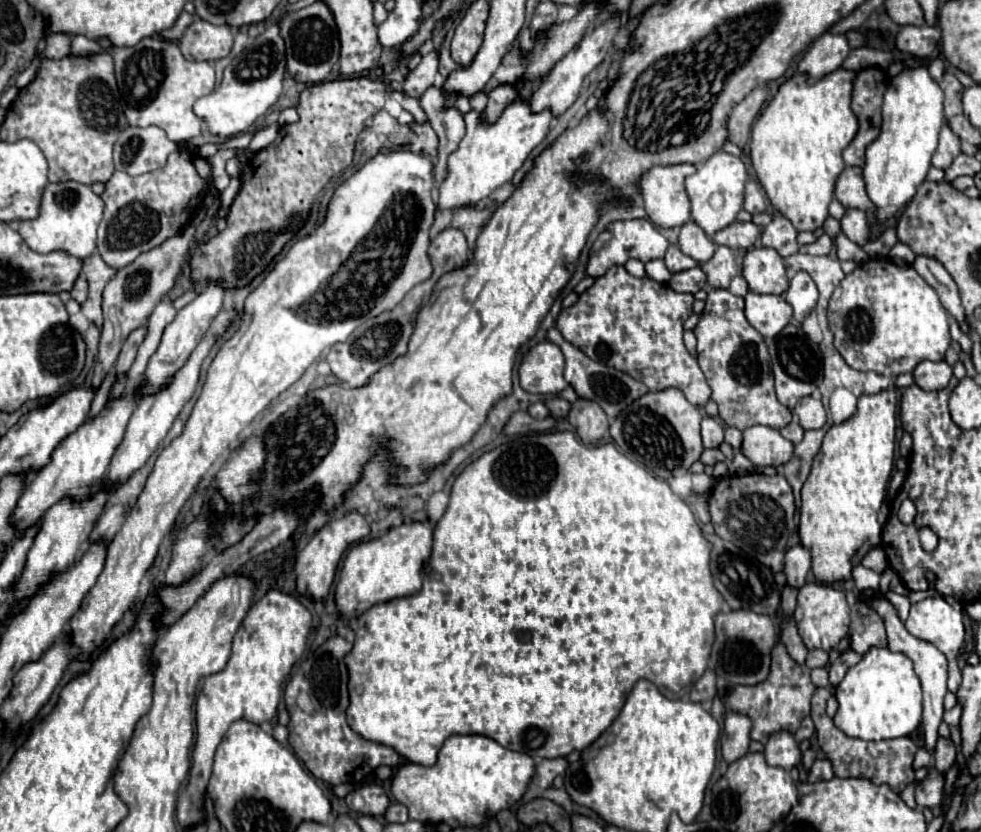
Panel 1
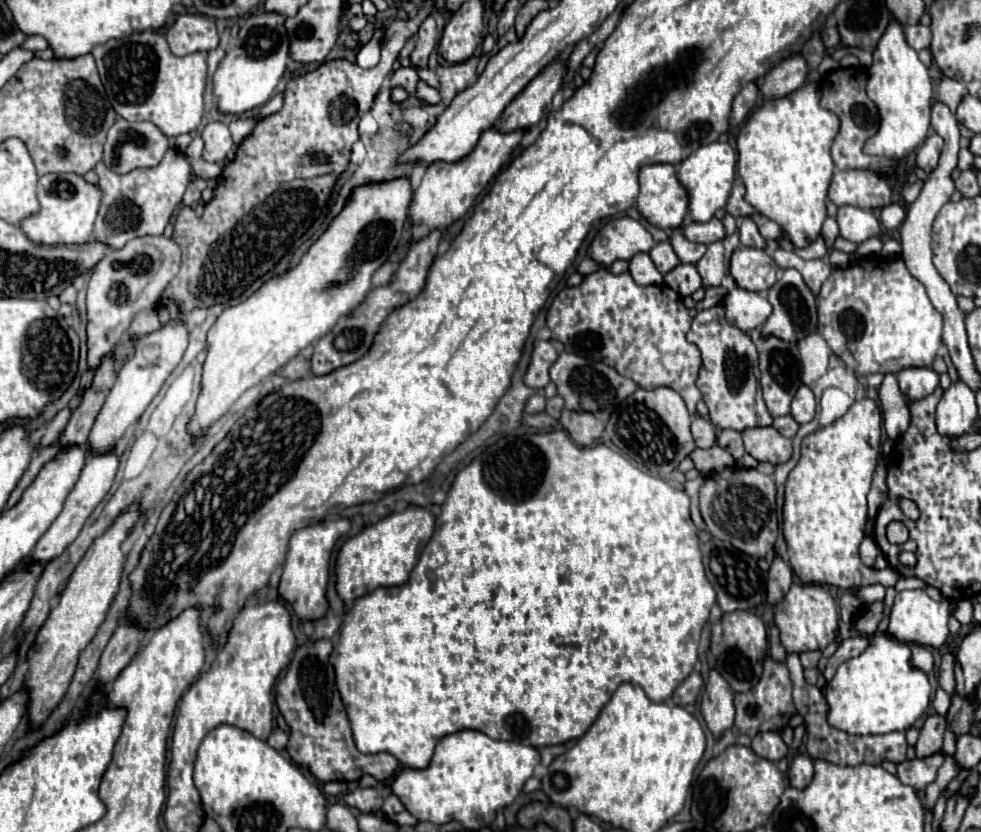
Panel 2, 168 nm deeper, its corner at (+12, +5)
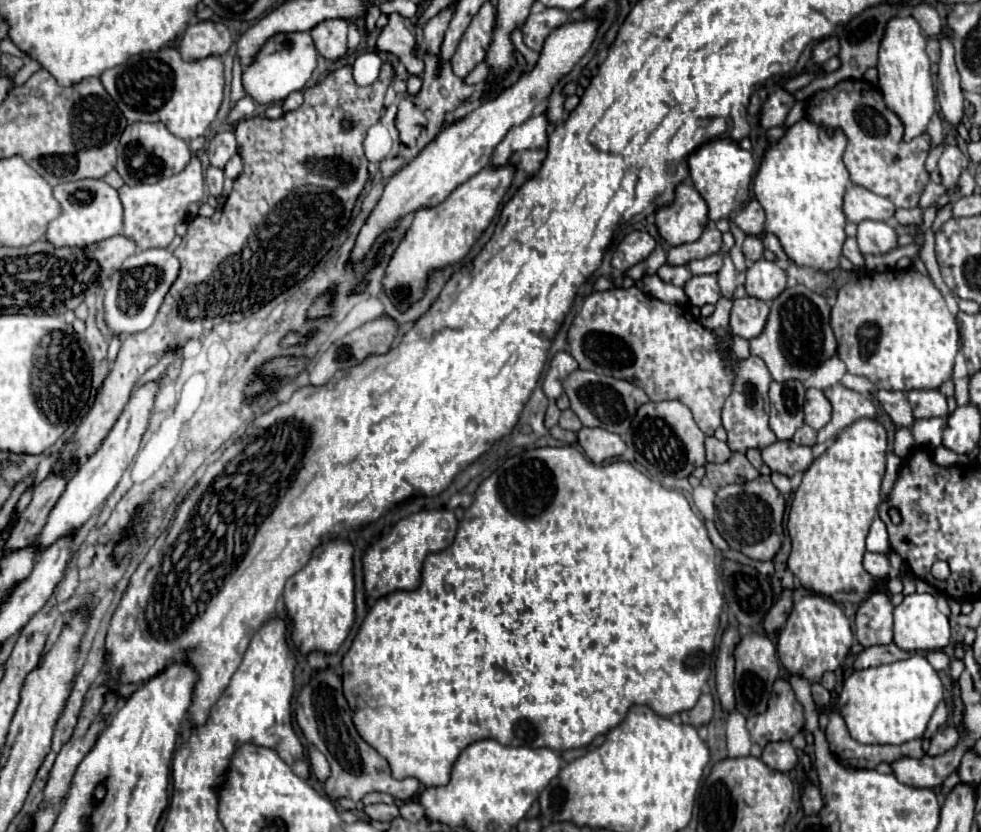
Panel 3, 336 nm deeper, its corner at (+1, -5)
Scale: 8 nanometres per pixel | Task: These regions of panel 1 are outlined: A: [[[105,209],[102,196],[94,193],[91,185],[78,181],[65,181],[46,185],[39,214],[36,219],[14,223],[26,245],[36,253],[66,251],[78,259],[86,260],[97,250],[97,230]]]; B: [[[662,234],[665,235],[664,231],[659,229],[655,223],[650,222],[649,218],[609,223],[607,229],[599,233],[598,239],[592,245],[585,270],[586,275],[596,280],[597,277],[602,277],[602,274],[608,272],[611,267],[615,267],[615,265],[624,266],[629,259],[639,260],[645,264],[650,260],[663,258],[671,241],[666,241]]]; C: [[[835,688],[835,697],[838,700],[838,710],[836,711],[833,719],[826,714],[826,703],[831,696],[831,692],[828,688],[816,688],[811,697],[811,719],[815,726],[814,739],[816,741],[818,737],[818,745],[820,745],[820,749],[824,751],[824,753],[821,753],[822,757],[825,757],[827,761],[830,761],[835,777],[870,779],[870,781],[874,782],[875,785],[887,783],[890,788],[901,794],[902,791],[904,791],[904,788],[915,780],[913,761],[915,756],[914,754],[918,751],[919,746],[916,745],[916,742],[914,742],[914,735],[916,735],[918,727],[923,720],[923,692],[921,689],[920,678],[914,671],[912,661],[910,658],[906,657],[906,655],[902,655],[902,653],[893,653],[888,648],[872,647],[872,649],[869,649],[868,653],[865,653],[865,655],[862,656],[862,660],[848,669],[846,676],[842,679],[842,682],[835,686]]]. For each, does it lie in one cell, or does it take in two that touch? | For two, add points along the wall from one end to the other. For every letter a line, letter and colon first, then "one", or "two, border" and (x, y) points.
A: one
B: one
C: two, border (833, 719), (833, 722), (844, 733), (864, 740), (882, 740), (908, 735), (913, 737)

